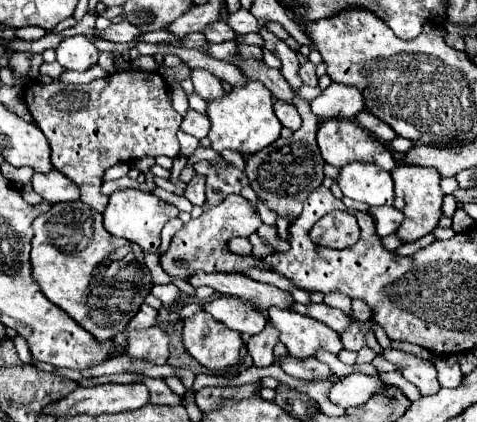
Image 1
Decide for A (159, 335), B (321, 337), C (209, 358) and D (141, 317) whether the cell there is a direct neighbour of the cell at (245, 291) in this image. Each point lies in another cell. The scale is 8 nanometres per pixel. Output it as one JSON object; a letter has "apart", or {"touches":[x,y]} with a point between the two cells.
{"A":"apart","B":{"touches":[278,306]},"C":"apart","D":"apart"}

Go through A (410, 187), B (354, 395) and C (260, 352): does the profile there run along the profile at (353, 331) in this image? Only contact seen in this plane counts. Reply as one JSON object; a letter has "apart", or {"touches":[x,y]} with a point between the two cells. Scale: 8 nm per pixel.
{"A":"apart","B":"apart","C":"apart"}

